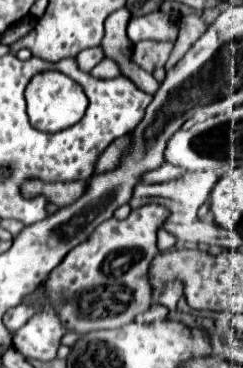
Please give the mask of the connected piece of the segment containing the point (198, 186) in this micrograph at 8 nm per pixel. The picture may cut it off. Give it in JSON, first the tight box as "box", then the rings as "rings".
{"box":[134,172,218,208],"rings":[[[194,172],[194,174],[184,174],[172,182],[164,182],[164,184],[136,184],[134,186],[134,198],[144,198],[144,196],[162,196],[162,198],[170,198],[176,200],[180,204],[188,204],[194,208],[200,208],[212,186],[218,182],[218,174],[210,172],[210,174],[202,174],[202,172]]]}

